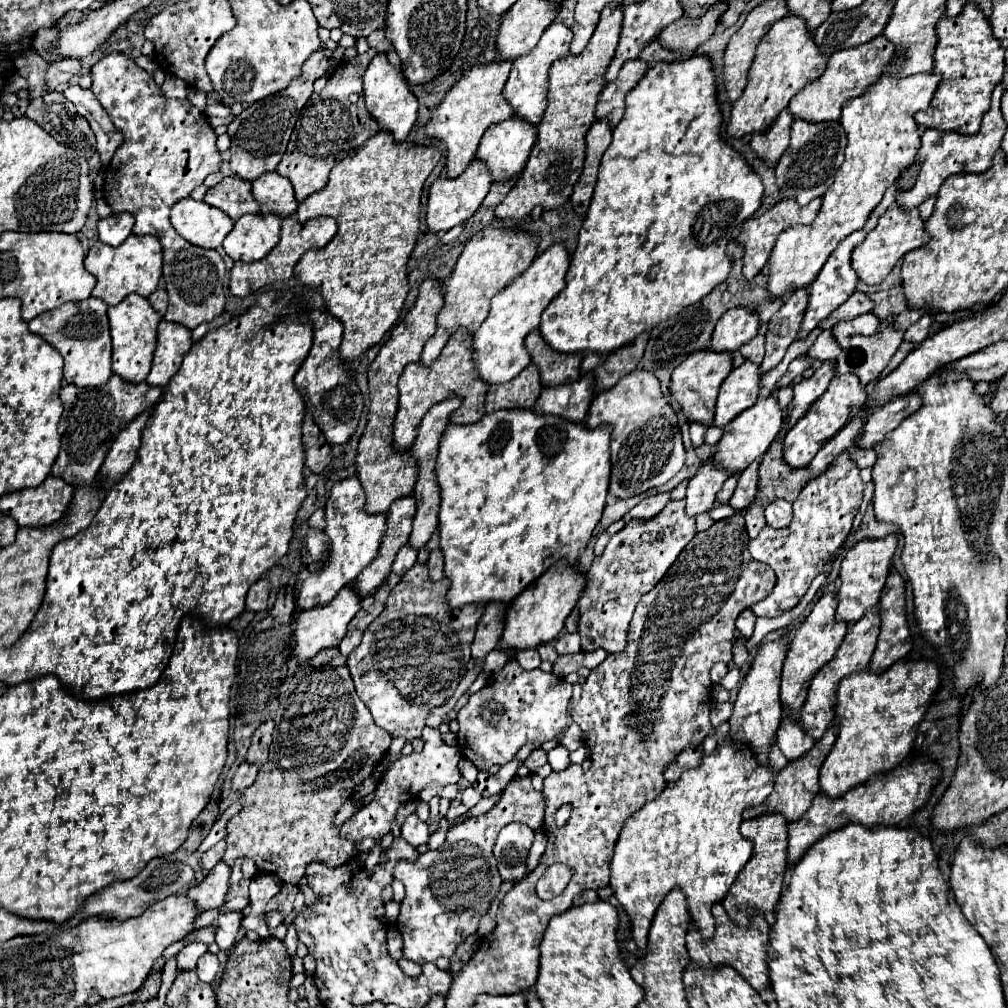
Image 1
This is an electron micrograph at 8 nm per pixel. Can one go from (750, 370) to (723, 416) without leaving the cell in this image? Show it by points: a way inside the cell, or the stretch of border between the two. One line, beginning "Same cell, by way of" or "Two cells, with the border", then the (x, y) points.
Same cell, by way of (742, 383), (732, 393), (722, 409)

